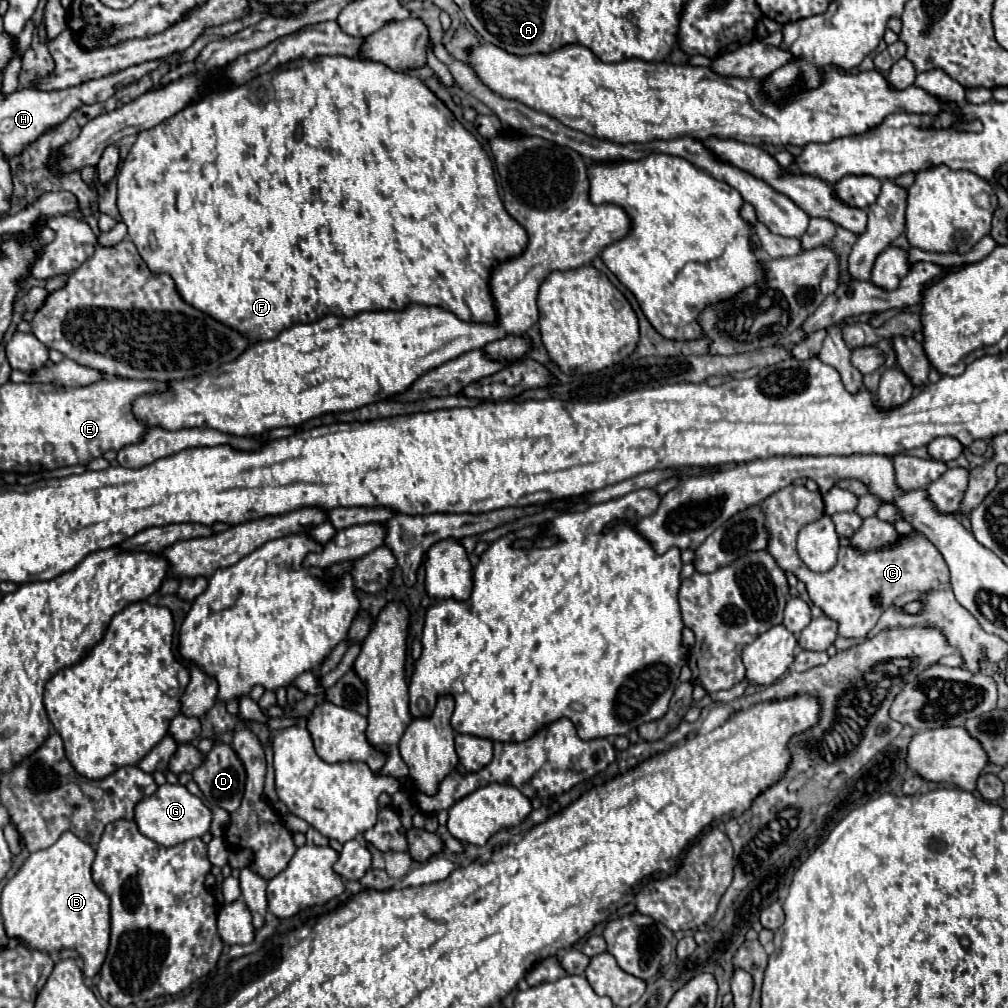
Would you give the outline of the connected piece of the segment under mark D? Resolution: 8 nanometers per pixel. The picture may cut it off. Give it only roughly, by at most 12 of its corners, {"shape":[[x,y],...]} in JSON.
{"shape":[[214,743],[194,781],[210,805],[232,813],[246,769],[230,745]]}

